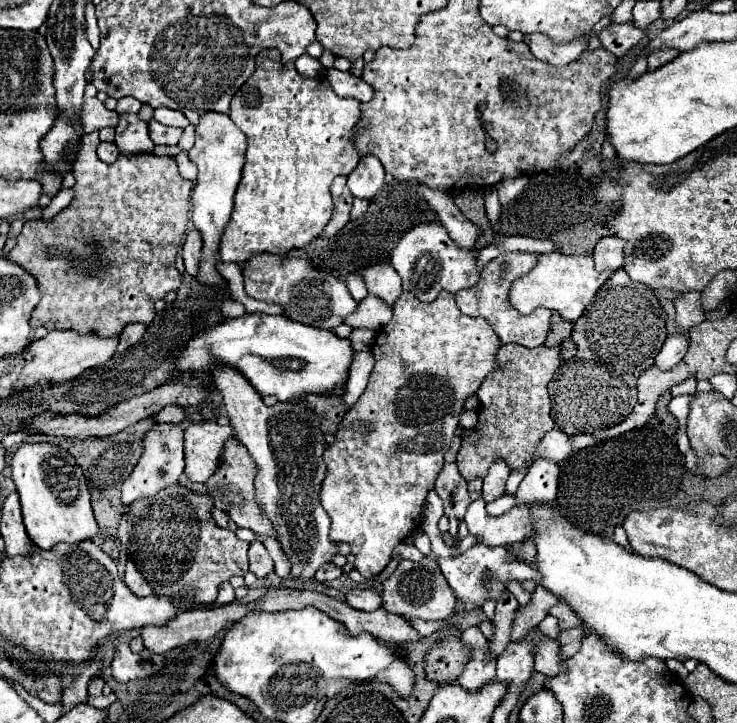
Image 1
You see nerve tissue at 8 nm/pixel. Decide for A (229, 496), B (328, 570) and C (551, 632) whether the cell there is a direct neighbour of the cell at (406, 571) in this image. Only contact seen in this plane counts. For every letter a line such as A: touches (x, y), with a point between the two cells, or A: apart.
A: apart
B: apart
C: apart

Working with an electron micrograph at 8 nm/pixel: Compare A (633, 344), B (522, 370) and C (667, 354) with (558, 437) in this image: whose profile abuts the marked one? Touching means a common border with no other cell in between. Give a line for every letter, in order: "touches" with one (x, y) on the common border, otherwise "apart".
A: touches (564, 432)
B: touches (542, 440)
C: apart

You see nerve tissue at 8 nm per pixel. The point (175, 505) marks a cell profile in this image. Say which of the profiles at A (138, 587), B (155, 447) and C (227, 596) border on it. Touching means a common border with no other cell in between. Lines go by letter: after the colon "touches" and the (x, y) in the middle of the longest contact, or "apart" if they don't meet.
A: touches (142, 573)
B: touches (152, 495)
C: touches (216, 592)

